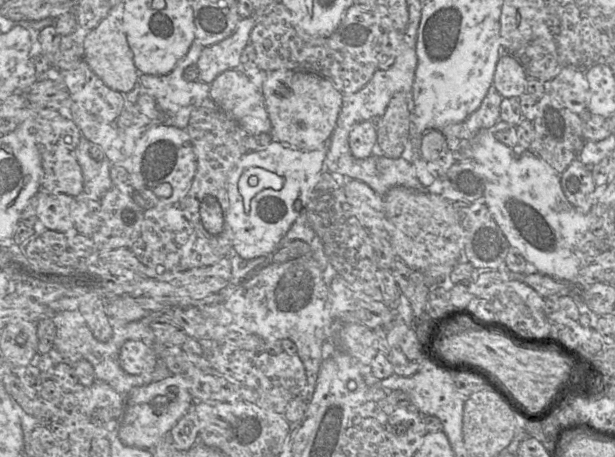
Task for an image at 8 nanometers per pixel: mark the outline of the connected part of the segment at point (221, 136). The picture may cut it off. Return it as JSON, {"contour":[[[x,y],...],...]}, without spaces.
{"contour":[[[209,97],[192,112],[186,132],[196,156],[196,172],[189,190],[177,206],[191,225],[208,240],[214,251],[227,257],[232,253],[233,240],[229,225],[227,179],[244,154],[263,150],[274,140],[272,130],[258,135],[248,133]]]}

